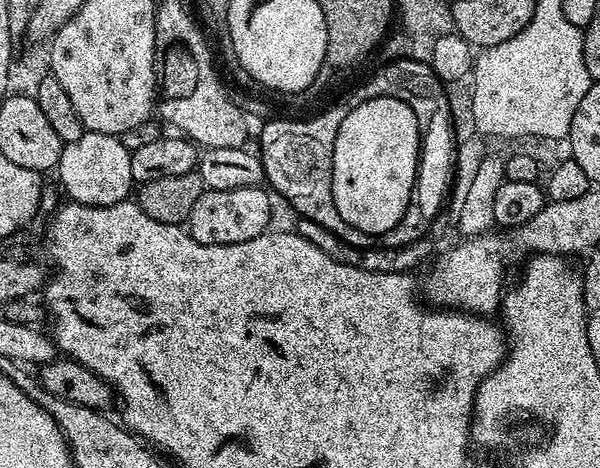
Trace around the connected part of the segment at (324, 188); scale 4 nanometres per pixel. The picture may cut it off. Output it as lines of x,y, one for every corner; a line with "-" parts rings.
384,66
375,68
363,83
355,84
337,100
331,110
319,118
278,119
267,120
261,127
260,149
258,156
263,165
265,182
277,195
288,199
295,211
308,219
313,226
326,228
347,244
352,242
352,235
362,235
362,229
357,229
343,220
334,204
333,195
333,155
334,143
337,141
338,129
350,113
368,100
379,97
380,91
372,91
372,83
376,79
384,79

